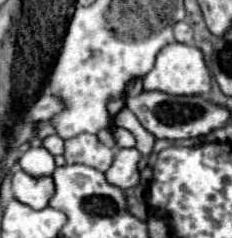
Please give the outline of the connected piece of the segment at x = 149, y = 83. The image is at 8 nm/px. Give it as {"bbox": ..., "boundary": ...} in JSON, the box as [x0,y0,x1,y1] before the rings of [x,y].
{"bbox":[144,42,212,96],"boundary":[[[180,42],[164,46],[156,56],[154,68],[144,76],[144,90],[160,90],[160,92],[174,94],[174,96],[206,94],[206,92],[210,92],[210,86],[212,86],[210,70],[206,66],[202,50],[196,46],[180,44]]]}

